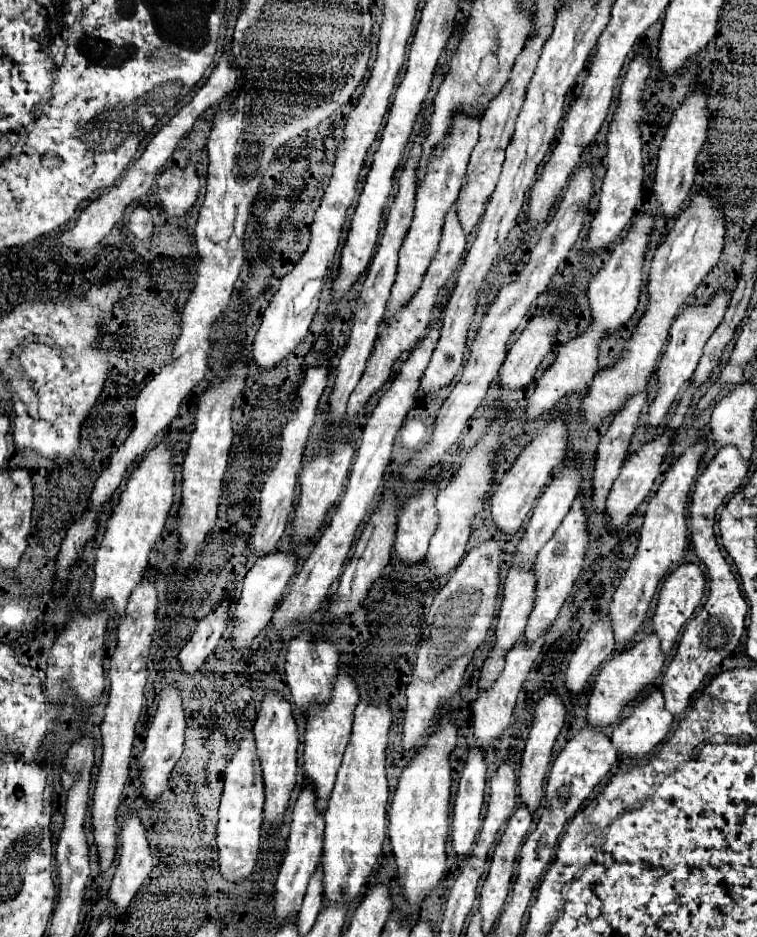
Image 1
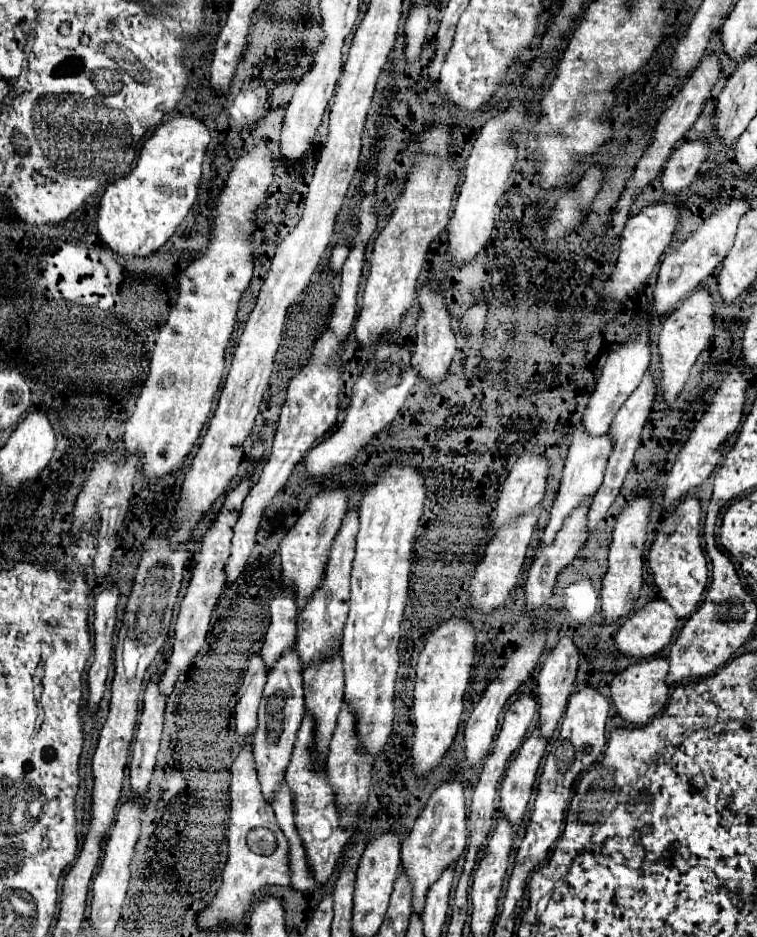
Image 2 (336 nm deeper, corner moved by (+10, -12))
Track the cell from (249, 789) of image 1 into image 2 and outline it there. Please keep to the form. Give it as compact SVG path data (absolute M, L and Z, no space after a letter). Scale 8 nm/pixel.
M255 651L249 659L249 667L245 671L243 683L237 693L237 703L235 703L235 721L237 721L235 731L239 737L253 735L257 727L257 707L261 701L265 679L267 679L265 661L261 659L261 653Z

